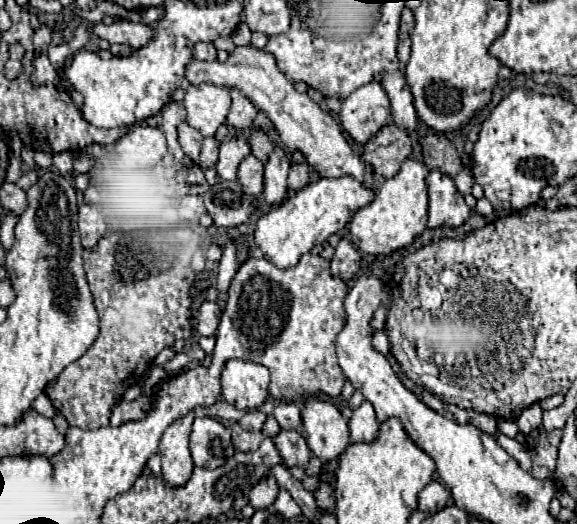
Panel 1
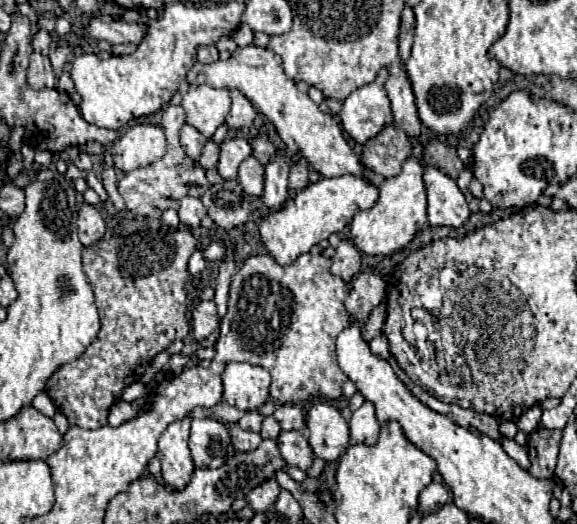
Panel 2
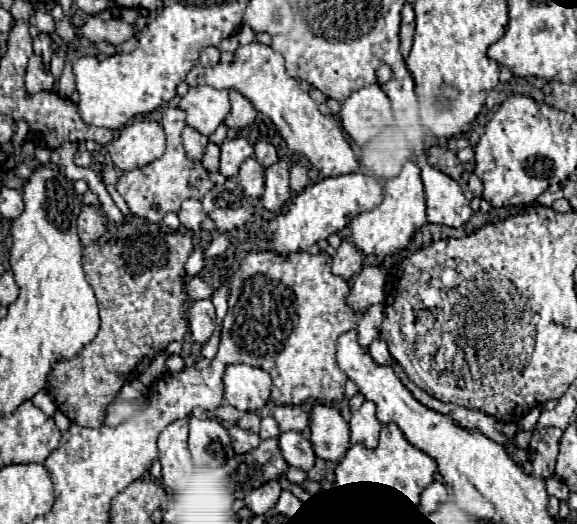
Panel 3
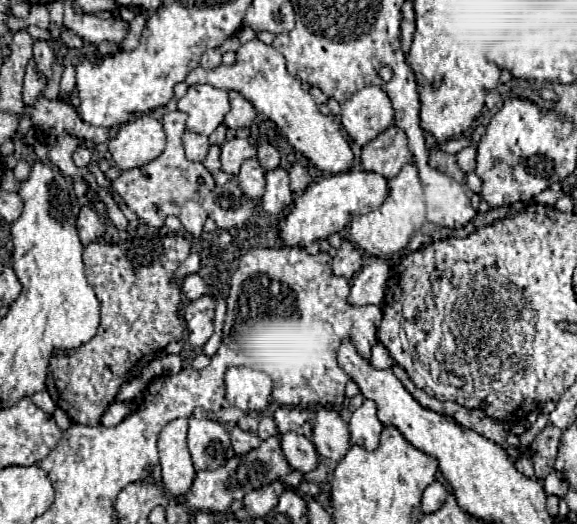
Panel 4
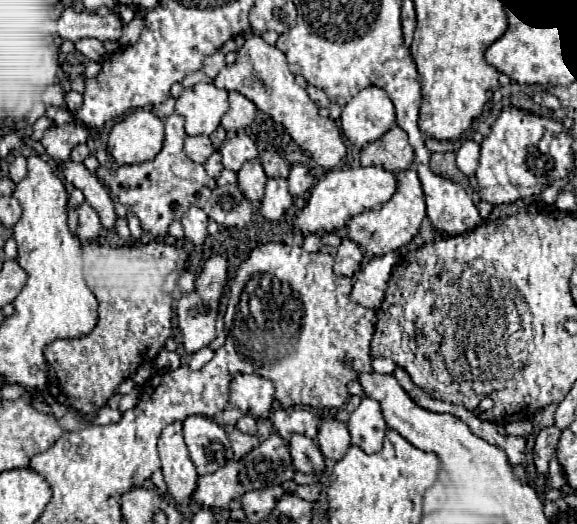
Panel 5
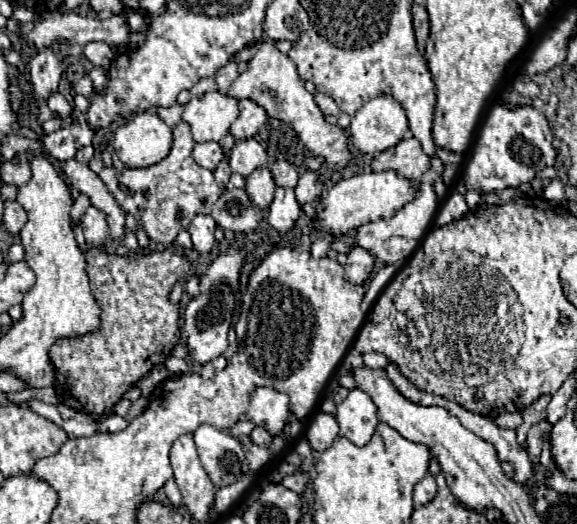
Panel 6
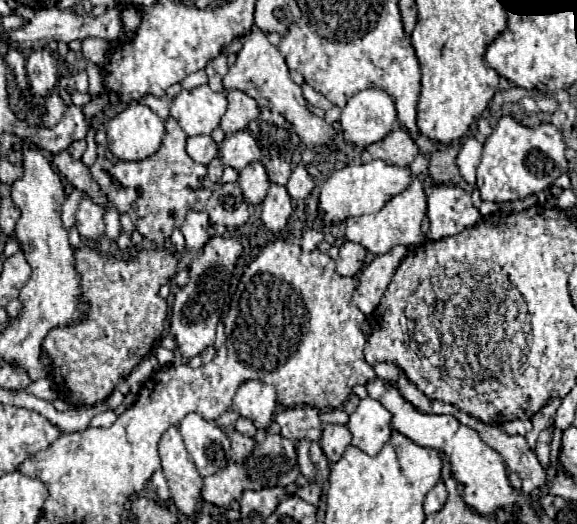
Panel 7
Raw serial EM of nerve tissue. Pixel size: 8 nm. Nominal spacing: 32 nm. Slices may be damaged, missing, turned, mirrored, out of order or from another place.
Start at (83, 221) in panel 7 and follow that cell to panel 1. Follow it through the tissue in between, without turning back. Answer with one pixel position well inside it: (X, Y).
(92, 224)

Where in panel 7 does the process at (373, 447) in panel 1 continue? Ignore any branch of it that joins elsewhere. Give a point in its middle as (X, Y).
(375, 517)

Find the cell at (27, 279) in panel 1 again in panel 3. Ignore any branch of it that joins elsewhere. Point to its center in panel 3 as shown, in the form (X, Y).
(57, 313)

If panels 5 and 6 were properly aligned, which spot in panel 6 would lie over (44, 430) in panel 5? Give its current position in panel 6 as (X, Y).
(51, 435)

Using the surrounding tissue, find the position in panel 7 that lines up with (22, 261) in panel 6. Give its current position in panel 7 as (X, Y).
(17, 257)

